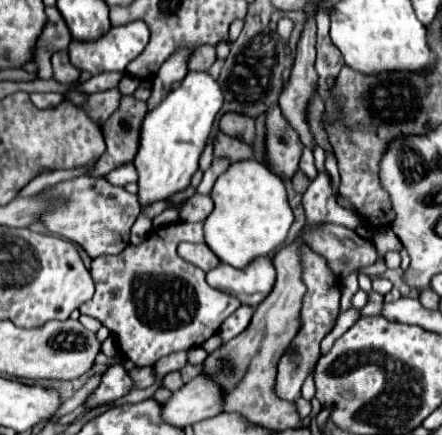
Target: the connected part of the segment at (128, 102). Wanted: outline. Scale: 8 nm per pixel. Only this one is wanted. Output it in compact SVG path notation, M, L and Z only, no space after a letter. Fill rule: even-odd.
M133 96L121 98L119 110L103 126L107 150L89 170L91 176L103 178L113 168L133 162L139 150L139 134L141 134L141 124L145 114L147 114L145 102L135 100Z

